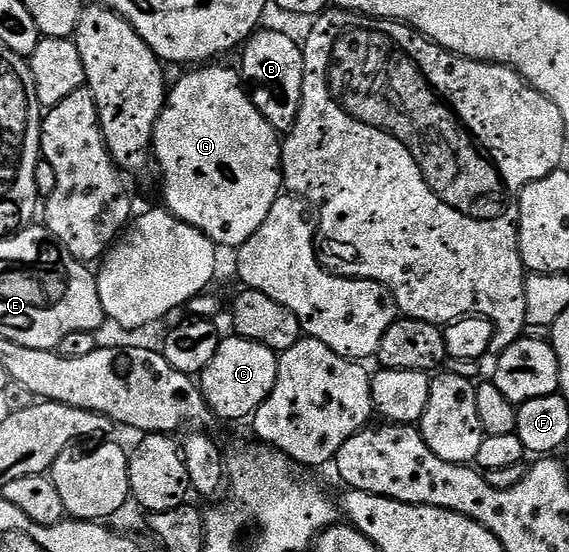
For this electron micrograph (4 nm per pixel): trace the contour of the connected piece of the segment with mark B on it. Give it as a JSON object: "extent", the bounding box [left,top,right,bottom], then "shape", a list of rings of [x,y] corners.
{"extent":[241,28,304,132],"shape":[[[259,28],[246,39],[241,47],[242,81],[249,93],[252,104],[279,132],[289,132],[300,112],[300,100],[304,88],[304,56],[302,46],[290,34],[282,30]]]}

